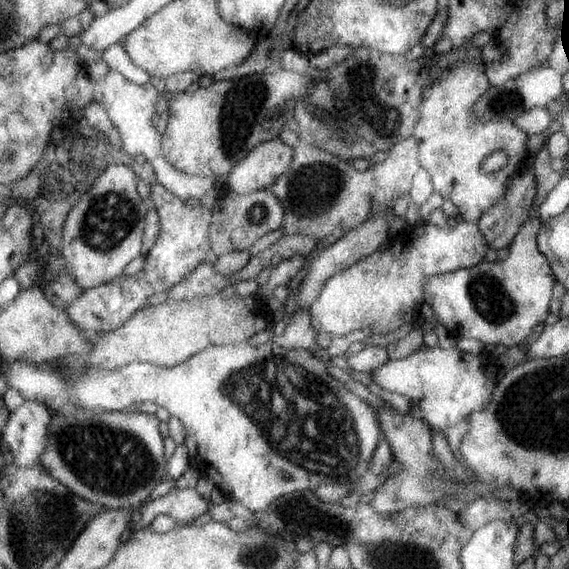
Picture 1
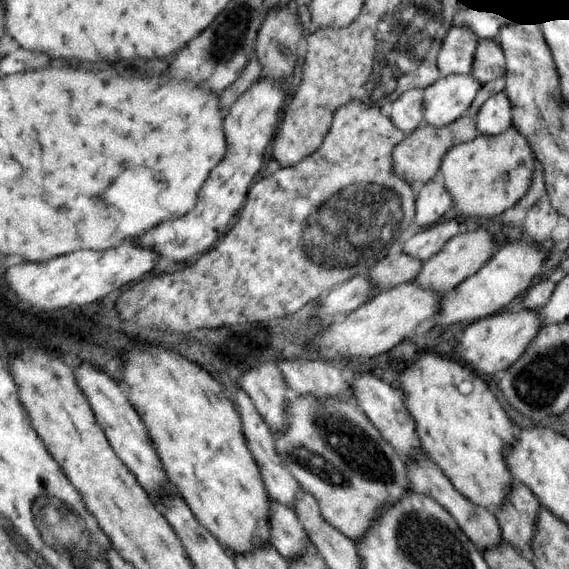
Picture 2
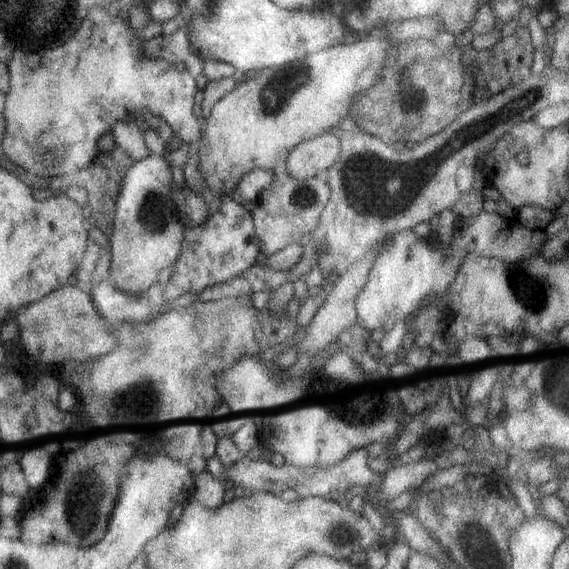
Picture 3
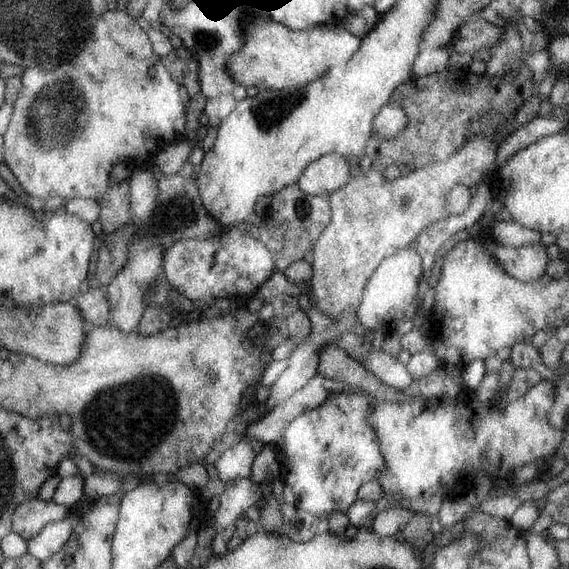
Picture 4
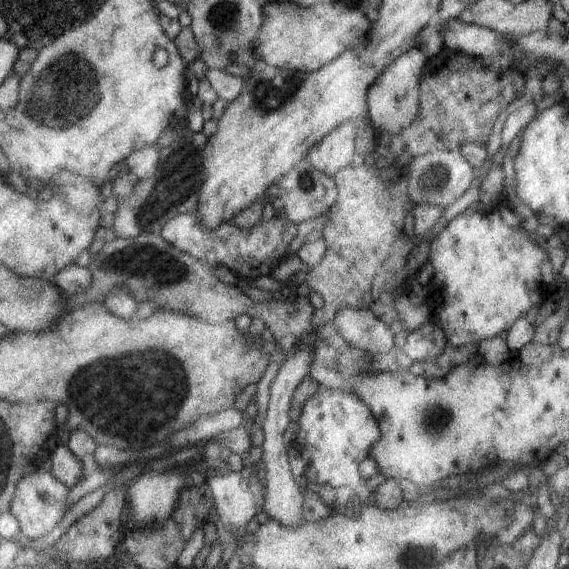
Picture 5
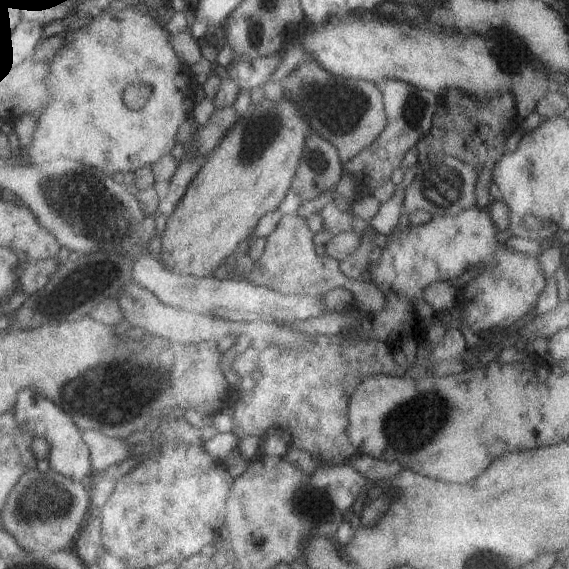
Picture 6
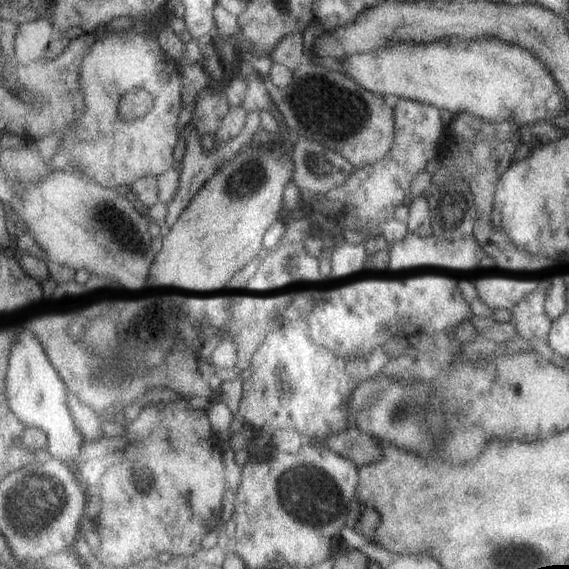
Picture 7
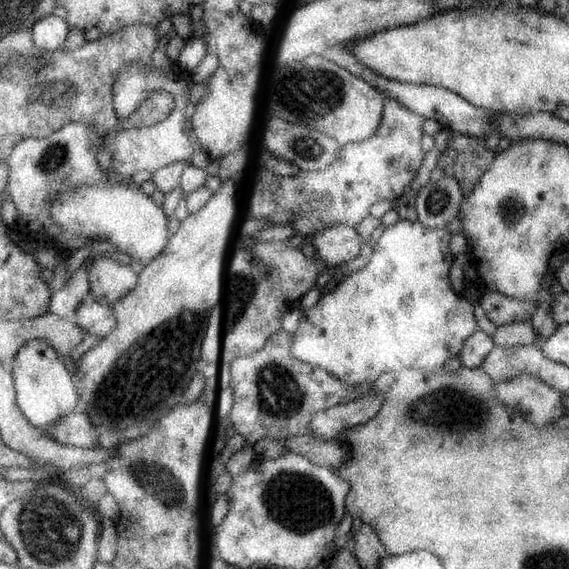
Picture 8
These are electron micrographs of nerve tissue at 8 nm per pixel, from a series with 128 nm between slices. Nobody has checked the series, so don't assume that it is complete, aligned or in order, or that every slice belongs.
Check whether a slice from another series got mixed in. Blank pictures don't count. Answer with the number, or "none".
2

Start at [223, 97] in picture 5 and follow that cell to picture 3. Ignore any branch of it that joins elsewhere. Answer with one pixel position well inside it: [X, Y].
[215, 91]

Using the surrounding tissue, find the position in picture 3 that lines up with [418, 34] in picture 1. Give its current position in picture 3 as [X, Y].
[457, 20]

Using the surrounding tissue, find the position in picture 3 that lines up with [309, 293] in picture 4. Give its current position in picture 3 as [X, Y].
[311, 281]

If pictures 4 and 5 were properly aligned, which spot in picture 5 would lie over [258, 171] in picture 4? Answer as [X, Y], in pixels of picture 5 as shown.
[257, 148]

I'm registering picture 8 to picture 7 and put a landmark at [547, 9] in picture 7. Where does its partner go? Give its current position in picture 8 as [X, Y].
[536, 1]

